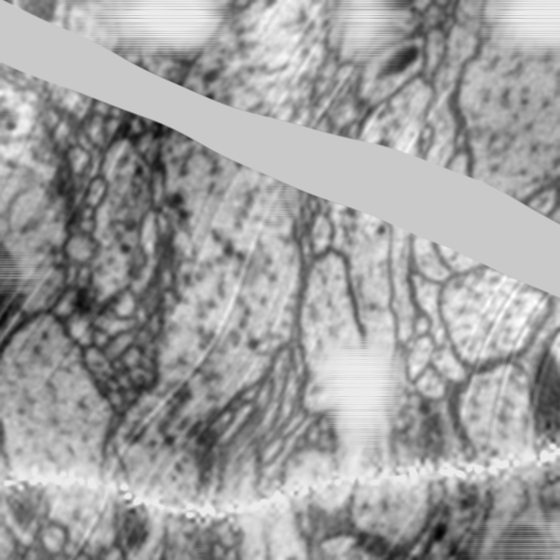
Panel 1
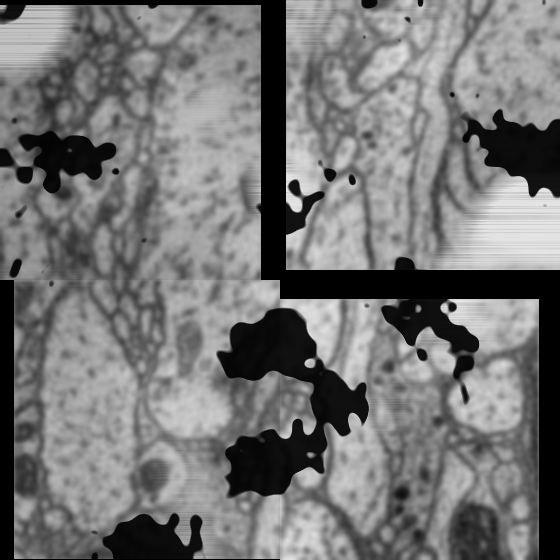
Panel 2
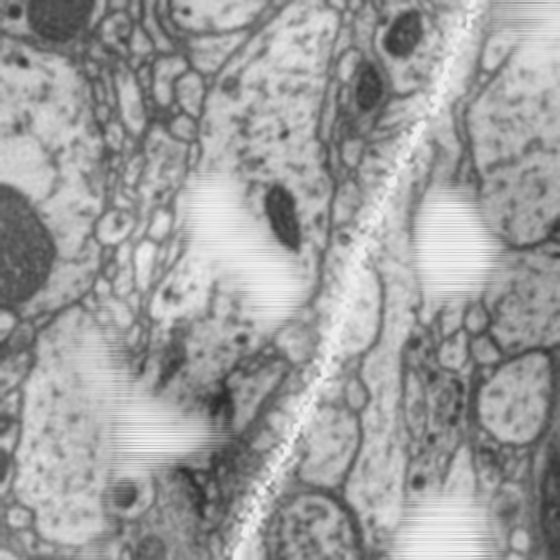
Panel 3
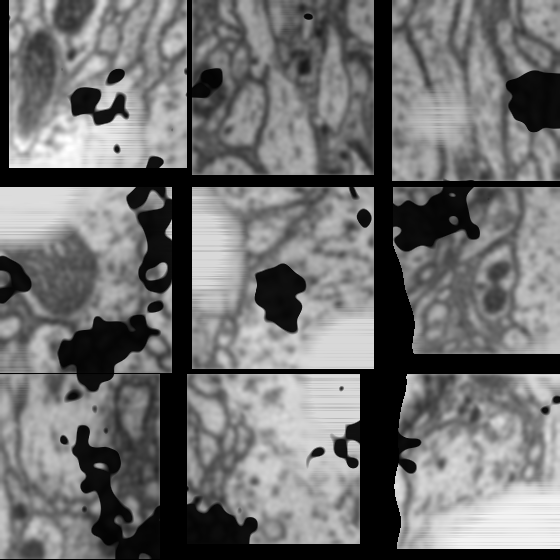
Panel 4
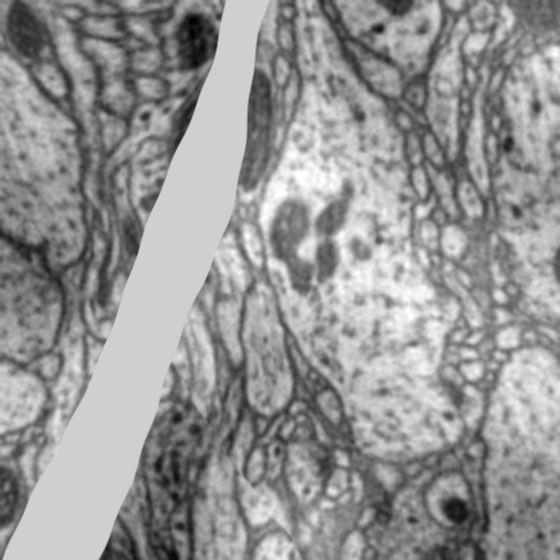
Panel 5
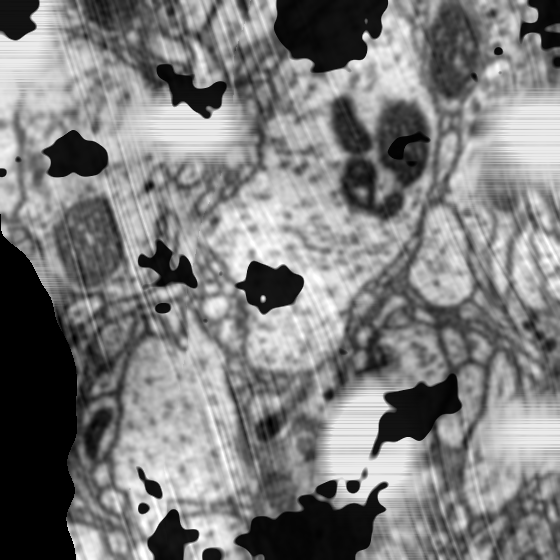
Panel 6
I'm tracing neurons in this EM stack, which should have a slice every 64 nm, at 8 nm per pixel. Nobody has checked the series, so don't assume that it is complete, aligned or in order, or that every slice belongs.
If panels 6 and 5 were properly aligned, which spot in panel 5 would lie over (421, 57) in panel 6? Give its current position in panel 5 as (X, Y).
(279, 144)

